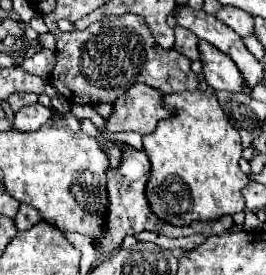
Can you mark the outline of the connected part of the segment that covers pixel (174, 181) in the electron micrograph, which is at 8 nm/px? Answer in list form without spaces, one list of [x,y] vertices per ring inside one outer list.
[[[207,87],[169,93],[163,97],[163,105],[171,111],[171,117],[159,121],[157,129],[143,137],[143,149],[151,161],[151,179],[147,183],[151,209],[173,225],[187,225],[197,219],[211,221],[243,211],[241,189],[249,181],[239,169],[243,147],[215,91]]]

